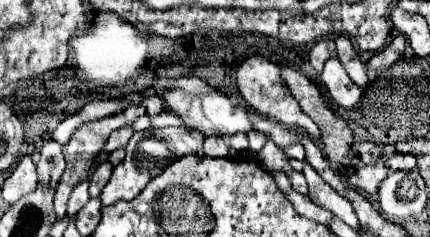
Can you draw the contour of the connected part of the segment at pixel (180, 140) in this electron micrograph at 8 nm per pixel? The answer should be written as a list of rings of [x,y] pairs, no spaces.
[[[186,126],[180,128],[150,128],[144,132],[136,132],[132,136],[132,140],[126,146],[126,158],[112,170],[112,176],[108,180],[108,184],[104,186],[100,200],[104,206],[114,204],[116,200],[132,200],[138,196],[138,192],[154,178],[158,176],[166,164],[156,164],[154,158],[182,158],[186,154],[202,154],[202,140],[204,136],[196,130],[190,130]]]

